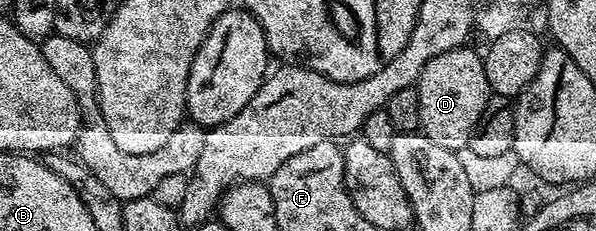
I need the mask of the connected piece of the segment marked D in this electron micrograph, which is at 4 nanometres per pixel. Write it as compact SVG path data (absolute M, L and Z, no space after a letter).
M470 47L444 51L444 55L436 55L428 67L424 67L416 88L420 99L421 132L432 139L432 143L440 143L440 147L465 150L492 96L482 57L474 54Z

